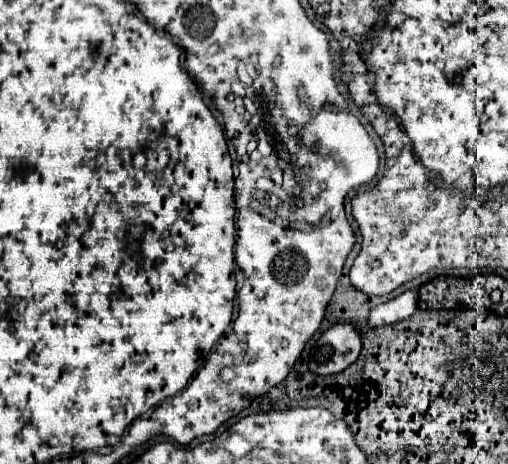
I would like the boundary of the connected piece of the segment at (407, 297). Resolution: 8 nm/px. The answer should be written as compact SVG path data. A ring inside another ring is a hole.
M404 291L402 295L382 303L382 305L376 305L370 311L368 325L380 327L380 325L392 325L392 323L404 321L416 311L416 307L418 307L418 291Z

